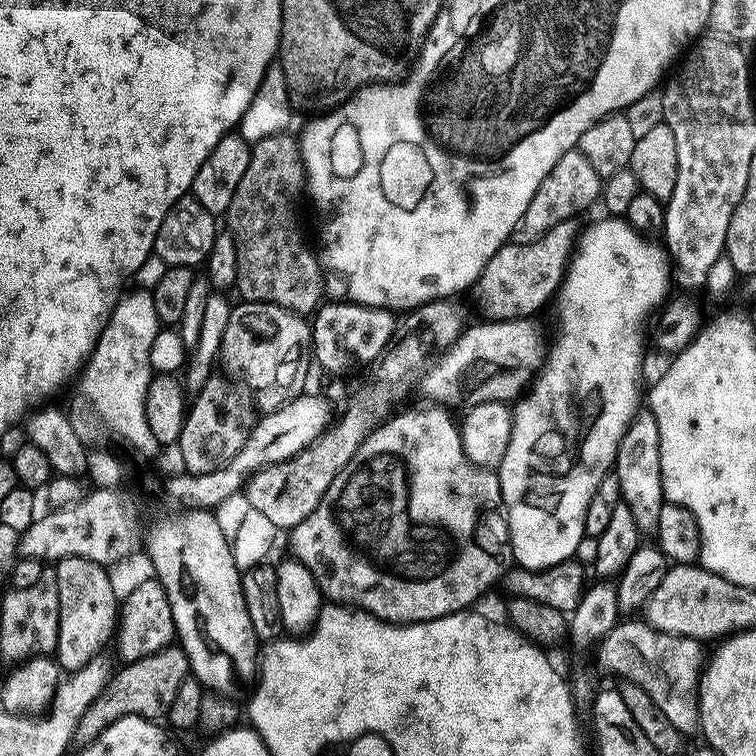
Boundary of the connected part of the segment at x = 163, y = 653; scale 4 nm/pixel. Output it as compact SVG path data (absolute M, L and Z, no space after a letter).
M179 646L163 648L146 658L125 663L120 667L124 668L117 667L113 671L108 685L90 702L77 721L74 735L77 745L91 744L100 737L102 730L106 730L115 720L120 720L124 716L140 716L143 720L153 722L167 717L175 691L190 674L188 656Z

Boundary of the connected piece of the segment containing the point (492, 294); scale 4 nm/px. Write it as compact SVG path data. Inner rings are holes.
M572 220L562 222L548 231L543 240L529 244L506 242L488 258L481 267L479 278L474 282L476 304L485 321L531 317L531 312L553 297L554 289L559 287L563 279L574 248L574 239L578 234L578 228L574 225Z

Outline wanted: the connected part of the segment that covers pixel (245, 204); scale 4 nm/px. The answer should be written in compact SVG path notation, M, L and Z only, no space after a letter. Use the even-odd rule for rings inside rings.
M287 131L277 136L263 136L252 144L250 166L246 166L246 174L242 182L238 182L238 190L234 190L234 198L230 198L230 206L226 213L228 219L227 235L232 237L236 251L236 286L240 292L239 299L247 302L277 304L288 312L297 314L315 313L321 303L320 284L316 281L318 260L308 249L304 236L300 233L300 220L296 217L296 199L300 191L305 191L306 177L302 167L302 150L298 140L288 136Z

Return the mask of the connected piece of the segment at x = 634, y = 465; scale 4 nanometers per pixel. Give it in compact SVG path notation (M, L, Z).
M637 411L633 421L624 431L620 449L616 451L614 475L620 483L620 499L634 514L634 522L641 533L655 533L657 531L660 511L665 504L662 478L660 477L660 439L658 426L651 411Z

